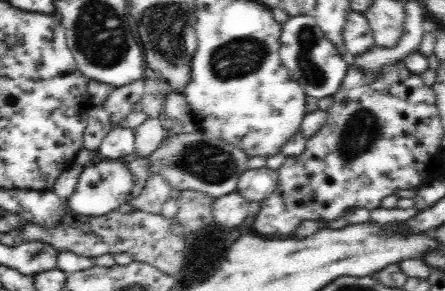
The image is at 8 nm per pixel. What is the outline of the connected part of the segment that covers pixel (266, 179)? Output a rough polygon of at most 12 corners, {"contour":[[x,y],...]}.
{"contour":[[248,169],[237,190],[249,202],[266,199],[278,183],[278,172]]}

